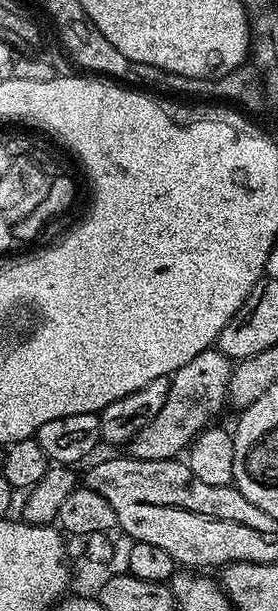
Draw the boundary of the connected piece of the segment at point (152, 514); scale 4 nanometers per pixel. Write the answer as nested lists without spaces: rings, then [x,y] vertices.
[[[203,498],[203,512],[189,508],[189,506],[181,506],[179,510],[167,510],[167,508],[153,508],[151,504],[143,502],[141,506],[135,504],[135,508],[139,508],[135,512],[135,532],[134,542],[142,542],[143,544],[155,544],[159,548],[163,548],[163,552],[168,552],[174,560],[174,563],[183,565],[185,568],[205,568],[201,566],[213,566],[213,568],[223,568],[223,560],[229,562],[229,554],[231,552],[259,552],[259,542],[261,542],[261,534],[257,532],[255,526],[245,526],[245,522],[241,522],[241,516],[235,518],[227,518],[227,516],[219,516],[211,510],[207,510],[207,498]]]

